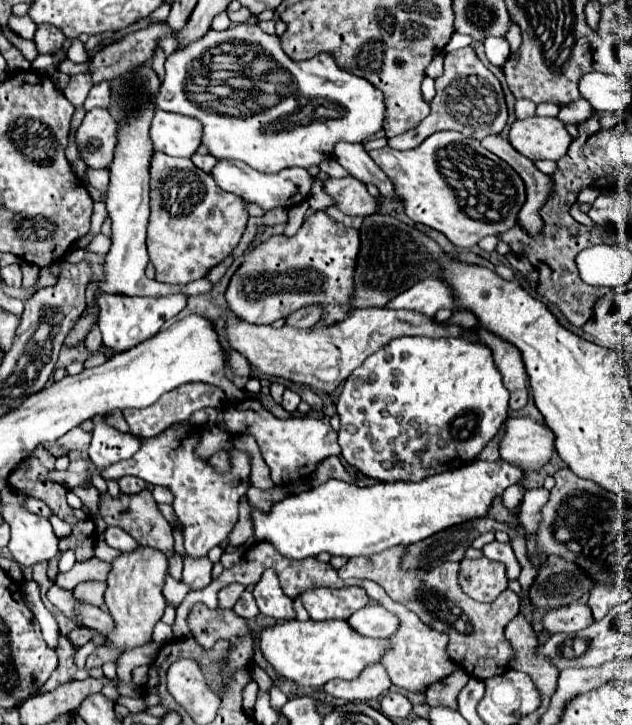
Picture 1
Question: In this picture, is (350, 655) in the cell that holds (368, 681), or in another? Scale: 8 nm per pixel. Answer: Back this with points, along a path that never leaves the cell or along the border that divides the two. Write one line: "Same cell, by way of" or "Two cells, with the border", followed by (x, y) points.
Two cells, with the border (322, 689), (327, 682), (335, 681), (336, 679), (352, 680), (358, 678), (368, 665), (380, 663)

